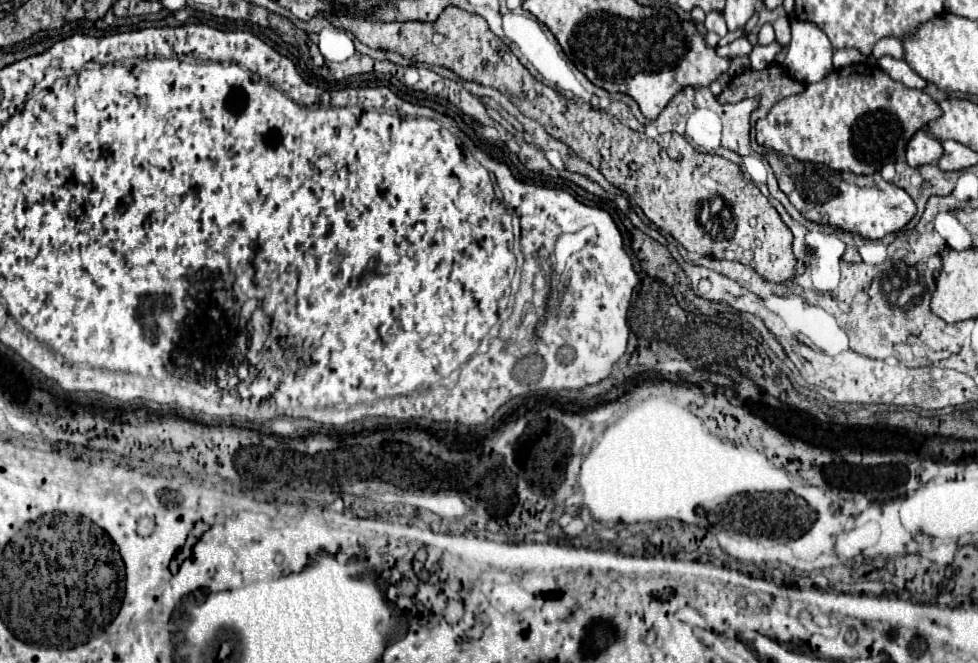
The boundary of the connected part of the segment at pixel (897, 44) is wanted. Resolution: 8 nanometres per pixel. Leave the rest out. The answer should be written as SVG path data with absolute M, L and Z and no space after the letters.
M882 38L874 50L872 50L872 56L874 58L882 58L882 56L892 56L892 58L902 58L904 56L904 46L902 46L902 40L898 38Z

